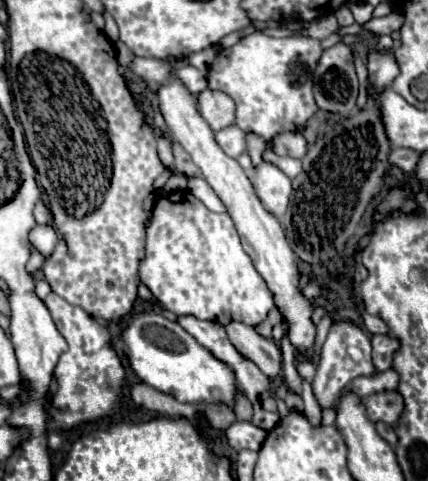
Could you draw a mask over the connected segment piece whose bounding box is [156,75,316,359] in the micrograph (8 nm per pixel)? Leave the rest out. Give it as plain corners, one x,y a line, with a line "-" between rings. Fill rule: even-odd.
170,75
168,83
158,87
156,99
158,99
158,111
162,113
162,117
166,121
170,137
188,151
192,161
200,167
204,179
210,183
210,187
220,197
220,201
226,205
228,215
232,217
232,221
238,229
238,235
242,239
244,251
250,255
256,271
266,281
270,293
274,295
274,303
288,325
288,335
286,335
288,341
292,343
292,347
296,349
296,353
300,357
312,359
314,341
316,341
316,325
312,321
314,305
308,297
302,295
302,291
298,287
300,271
298,271
296,255
286,241
282,225
276,221
276,217
272,217
272,213
268,213
264,209
264,205
260,203
260,199
254,191
252,181
248,179
244,169
238,165
238,161
228,157
220,149
220,145
214,139
214,131
204,121
204,117
198,113
196,97
184,87
184,83
180,79
176,79
174,75

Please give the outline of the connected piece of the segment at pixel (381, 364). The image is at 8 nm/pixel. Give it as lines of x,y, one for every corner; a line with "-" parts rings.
372,335
372,363
376,373
392,367
392,355
398,349
398,341
386,335

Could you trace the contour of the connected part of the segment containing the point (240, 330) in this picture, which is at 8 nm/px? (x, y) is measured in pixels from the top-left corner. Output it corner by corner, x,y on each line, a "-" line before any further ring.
232,321
226,327
226,333
232,341
232,345
238,349
238,353
252,363
258,365
258,369
268,375
270,379
276,379
280,375
282,367
282,353
276,343
256,333
254,327

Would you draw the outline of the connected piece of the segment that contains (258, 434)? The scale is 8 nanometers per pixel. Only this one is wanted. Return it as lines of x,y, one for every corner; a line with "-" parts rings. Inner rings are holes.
234,421
228,429
224,429
224,435
226,435
230,447
240,451
240,449
258,449
264,443
266,431
254,427
248,421
246,423

